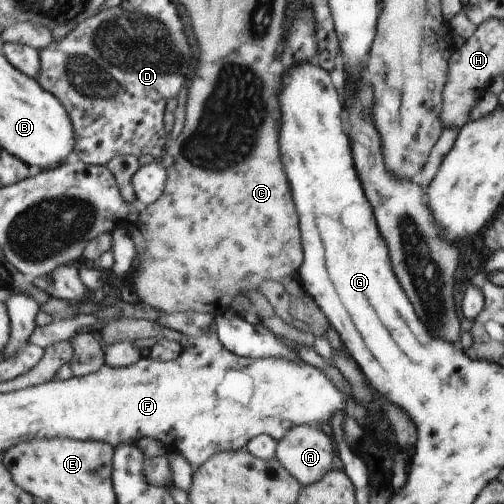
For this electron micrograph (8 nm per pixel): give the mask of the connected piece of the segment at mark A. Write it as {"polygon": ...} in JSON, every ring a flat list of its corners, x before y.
{"polygon":[[295,426,279,440,276,458,305,487,325,478,333,470,335,448,333,440,323,432,323,426]]}

